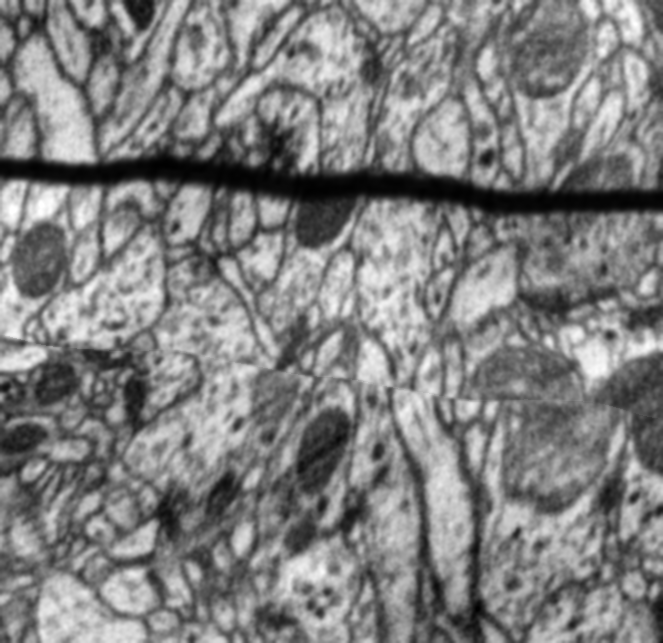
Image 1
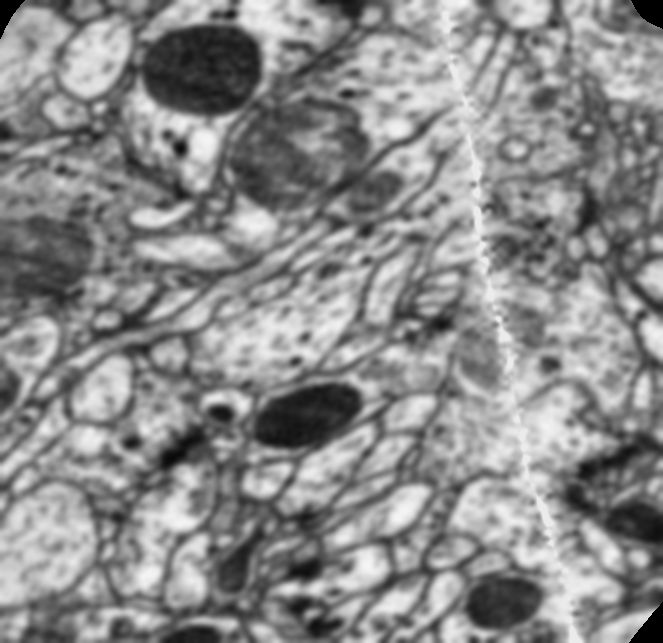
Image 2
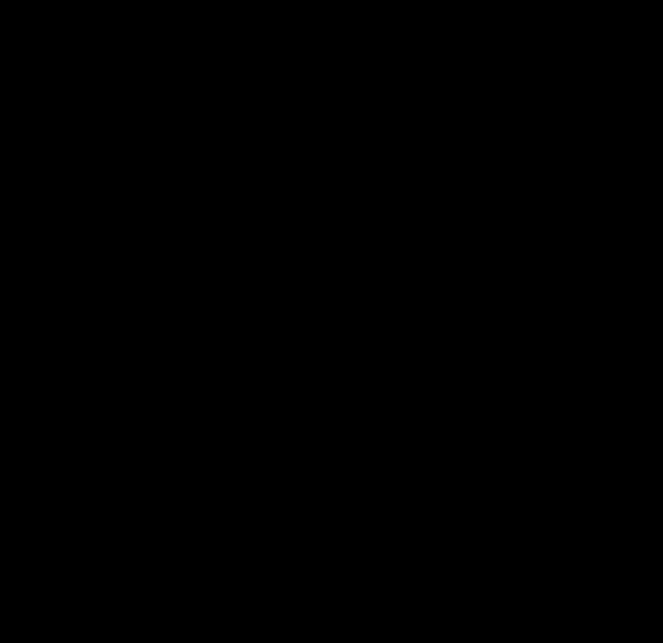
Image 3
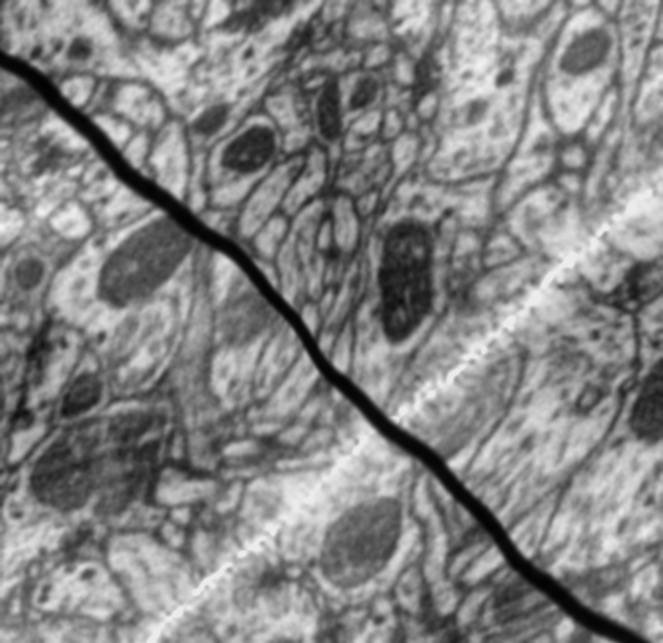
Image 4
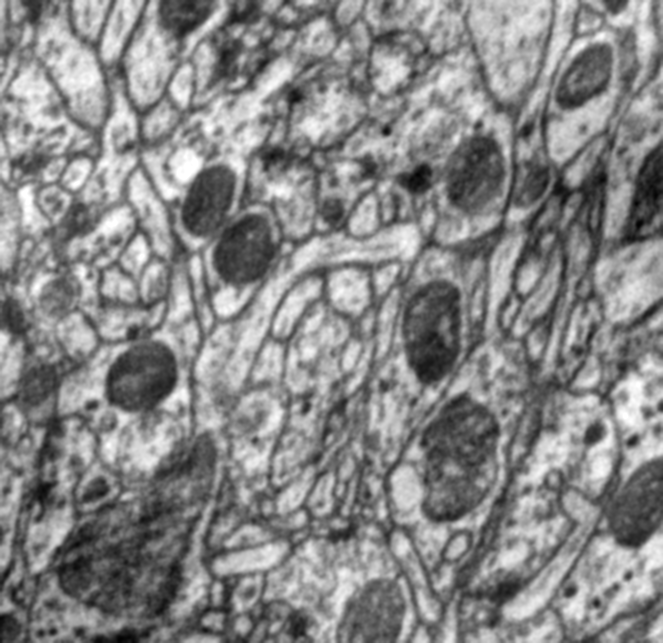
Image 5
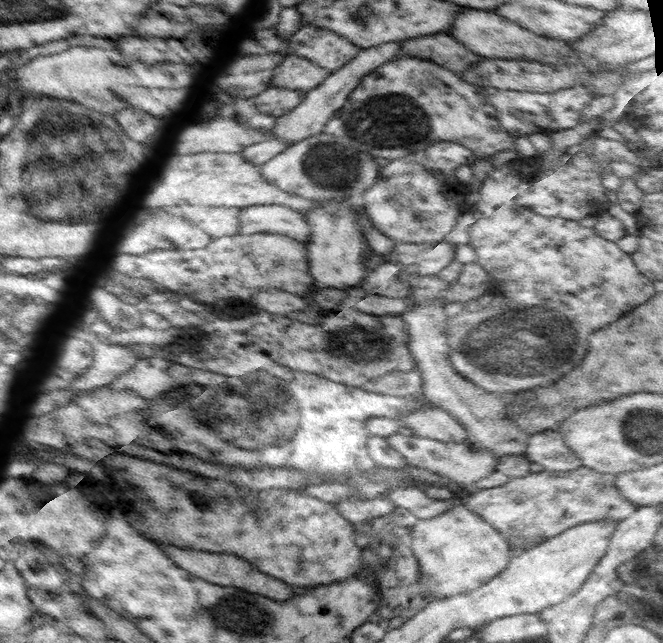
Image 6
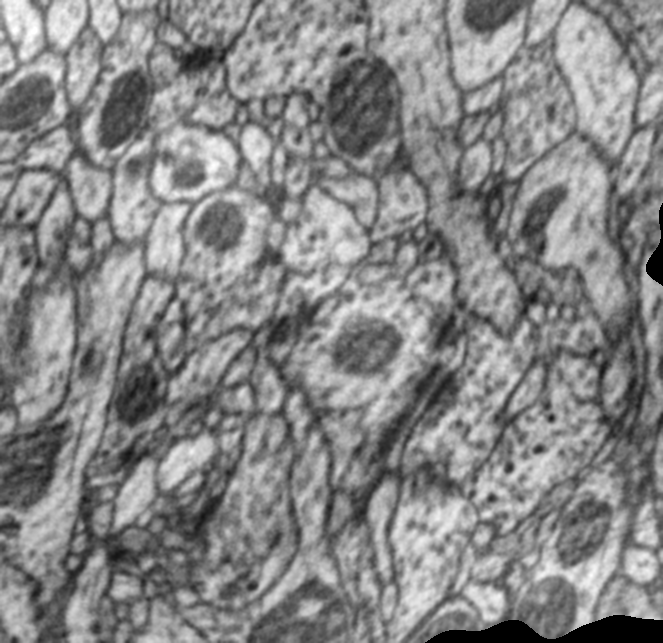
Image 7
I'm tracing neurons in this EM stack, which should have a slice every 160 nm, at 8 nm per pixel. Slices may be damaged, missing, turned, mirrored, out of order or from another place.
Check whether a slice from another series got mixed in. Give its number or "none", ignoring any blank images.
none

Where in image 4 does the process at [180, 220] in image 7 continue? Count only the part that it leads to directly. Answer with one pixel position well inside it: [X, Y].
[311, 180]

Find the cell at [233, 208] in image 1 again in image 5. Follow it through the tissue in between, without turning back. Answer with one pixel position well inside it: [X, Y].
[131, 580]

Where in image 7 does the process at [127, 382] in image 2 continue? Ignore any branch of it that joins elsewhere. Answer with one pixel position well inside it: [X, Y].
[488, 9]

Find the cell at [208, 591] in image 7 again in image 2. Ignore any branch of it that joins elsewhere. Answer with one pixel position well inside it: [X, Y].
[545, 108]

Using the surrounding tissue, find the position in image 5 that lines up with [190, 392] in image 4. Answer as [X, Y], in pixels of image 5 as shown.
[209, 481]

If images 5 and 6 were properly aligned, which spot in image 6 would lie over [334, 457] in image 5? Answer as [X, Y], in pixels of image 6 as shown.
[164, 303]

